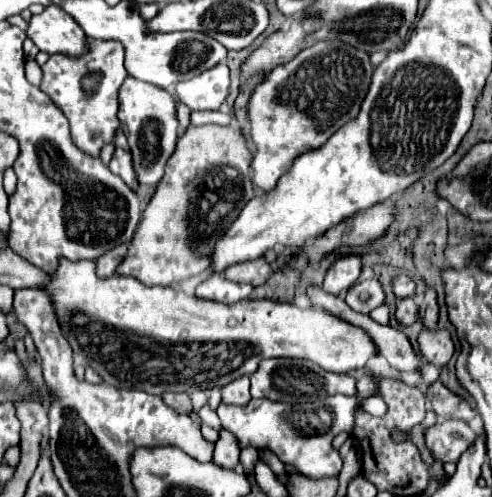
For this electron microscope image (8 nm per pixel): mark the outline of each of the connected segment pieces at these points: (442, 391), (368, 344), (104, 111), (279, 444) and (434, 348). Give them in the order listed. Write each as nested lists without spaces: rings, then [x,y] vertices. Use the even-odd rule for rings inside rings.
[[[433,382],[427,388],[427,398],[429,398],[431,408],[433,408],[433,412],[437,414],[439,420],[449,420],[449,418],[457,418],[457,420],[463,420],[463,422],[471,420],[469,402],[455,396],[441,382]]]
[[[63,260],[59,270],[57,270],[57,274],[51,276],[49,284],[43,290],[49,294],[49,298],[55,304],[55,312],[57,312],[63,336],[67,338],[69,346],[73,348],[73,352],[77,356],[83,356],[87,360],[87,364],[99,372],[99,376],[103,378],[105,384],[111,384],[115,388],[125,388],[125,390],[143,390],[147,394],[159,394],[161,396],[167,390],[171,390],[171,392],[187,392],[189,394],[193,390],[221,388],[221,386],[227,386],[229,382],[233,382],[235,378],[253,374],[259,368],[259,362],[267,360],[267,358],[303,358],[303,360],[317,362],[319,366],[323,366],[329,372],[351,372],[351,370],[363,368],[365,362],[369,360],[369,356],[375,354],[375,344],[365,334],[365,330],[361,330],[357,326],[351,326],[351,324],[343,322],[341,318],[337,318],[333,314],[327,314],[325,310],[315,310],[315,308],[303,308],[301,310],[295,304],[281,304],[281,302],[267,302],[267,300],[259,300],[259,302],[241,300],[241,302],[235,302],[231,306],[223,304],[223,302],[201,300],[201,298],[195,296],[195,288],[201,283],[201,279],[207,279],[208,277],[209,273],[206,272],[204,275],[199,274],[171,286],[153,286],[153,288],[149,288],[149,286],[143,286],[141,282],[137,282],[131,276],[129,278],[125,278],[125,276],[111,276],[107,280],[101,280],[95,274],[95,264],[93,262],[69,262],[69,260]]]
[[[87,38],[87,52],[79,58],[65,54],[53,54],[43,64],[41,88],[51,100],[63,110],[71,124],[73,142],[87,154],[99,156],[101,146],[113,142],[115,130],[119,128],[117,92],[127,78],[123,66],[123,44],[115,40],[93,40]]]
[[[365,372],[357,380],[355,396],[345,396],[345,394],[327,396],[321,404],[315,404],[309,410],[299,410],[301,406],[297,406],[297,404],[253,398],[247,406],[227,406],[221,402],[217,408],[217,414],[221,418],[221,424],[237,436],[241,448],[245,448],[247,444],[251,444],[259,450],[269,448],[271,452],[277,454],[277,458],[283,464],[295,466],[307,478],[327,478],[327,476],[339,476],[341,466],[343,466],[339,452],[331,446],[333,438],[339,432],[351,435],[355,428],[355,414],[361,408],[361,400],[377,396],[377,394],[379,394],[379,384],[377,384],[375,376],[371,372]],[[297,412],[301,412],[305,416],[297,418]]]
[[[423,328],[419,334],[419,356],[437,366],[447,366],[453,356],[453,342],[447,330],[427,330]]]

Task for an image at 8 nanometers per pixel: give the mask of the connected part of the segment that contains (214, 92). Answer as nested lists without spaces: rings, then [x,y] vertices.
[[[217,64],[199,76],[179,82],[175,88],[177,98],[191,110],[217,110],[229,94],[229,68],[227,64]]]

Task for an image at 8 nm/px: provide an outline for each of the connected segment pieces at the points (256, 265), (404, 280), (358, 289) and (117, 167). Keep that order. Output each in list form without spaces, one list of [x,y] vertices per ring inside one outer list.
[[[257,258],[255,262],[241,262],[241,264],[235,264],[235,266],[229,266],[223,276],[227,280],[233,280],[233,282],[243,282],[243,284],[251,284],[253,288],[261,286],[263,282],[267,282],[267,278],[273,274],[273,268],[271,264],[263,258]]]
[[[405,274],[395,276],[393,278],[393,294],[397,298],[409,298],[409,296],[413,296],[415,294],[415,282],[409,276],[405,276]]]
[[[377,278],[365,280],[365,282],[359,282],[359,284],[351,286],[347,290],[347,296],[345,296],[347,306],[351,310],[363,312],[363,314],[369,314],[377,306],[381,306],[383,300],[385,300],[385,294],[383,294],[383,288],[381,288]]]
[[[115,148],[115,154],[113,154],[111,162],[109,162],[109,168],[111,168],[111,172],[113,172],[113,174],[121,176],[129,188],[133,188],[133,190],[137,188],[135,170],[133,170],[131,156],[129,156],[129,152],[127,152],[127,150],[123,150],[123,148]]]

